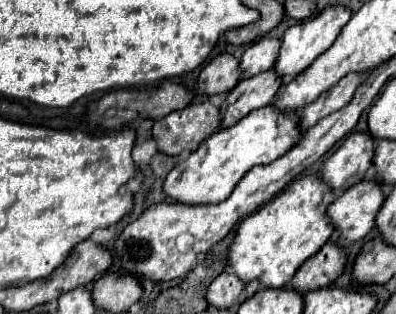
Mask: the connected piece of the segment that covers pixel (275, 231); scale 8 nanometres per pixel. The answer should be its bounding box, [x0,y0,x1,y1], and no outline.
[226,175,334,289]

